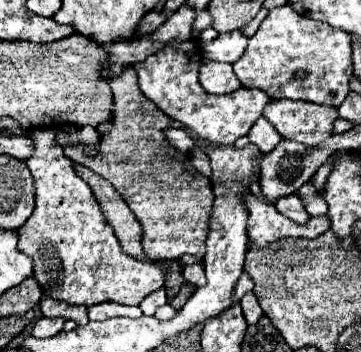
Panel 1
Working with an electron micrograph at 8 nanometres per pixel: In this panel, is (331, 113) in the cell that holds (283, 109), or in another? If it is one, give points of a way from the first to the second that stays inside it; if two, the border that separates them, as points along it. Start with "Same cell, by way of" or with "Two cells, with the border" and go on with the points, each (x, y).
Same cell, by way of (323, 110)

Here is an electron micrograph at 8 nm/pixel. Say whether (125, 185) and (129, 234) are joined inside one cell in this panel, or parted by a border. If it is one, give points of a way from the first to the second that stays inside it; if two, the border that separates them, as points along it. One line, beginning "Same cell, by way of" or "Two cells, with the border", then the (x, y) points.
Two cells, with the border (107, 180), (123, 197), (126, 205), (133, 211), (134, 217), (141, 223), (143, 249)

